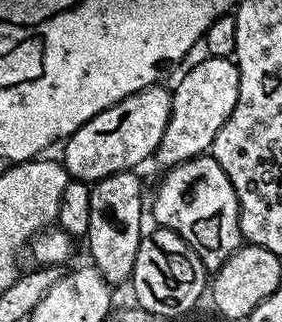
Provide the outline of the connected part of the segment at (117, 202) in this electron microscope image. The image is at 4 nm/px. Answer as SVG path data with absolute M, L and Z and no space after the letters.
M137 171L121 172L99 180L91 187L91 221L84 237L93 267L111 286L131 279L136 266L136 250L144 235L142 228L142 180Z

